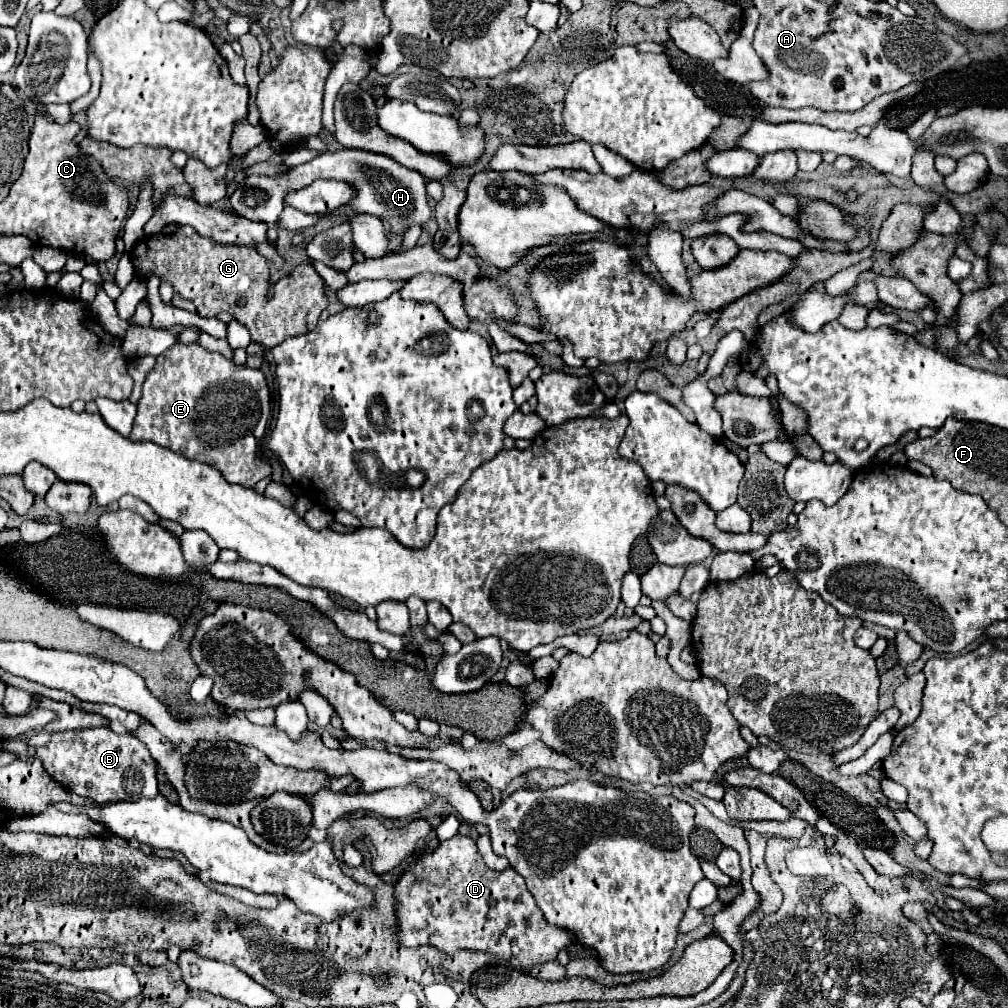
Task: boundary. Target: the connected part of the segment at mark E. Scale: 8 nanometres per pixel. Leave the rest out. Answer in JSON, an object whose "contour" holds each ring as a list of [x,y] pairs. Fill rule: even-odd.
{"contour":[[[192,341],[188,345],[174,343],[164,351],[164,355],[156,357],[154,369],[146,375],[144,395],[138,401],[138,413],[130,437],[134,441],[152,441],[156,445],[170,447],[172,451],[188,459],[218,467],[230,483],[254,487],[260,479],[272,473],[270,463],[266,461],[264,451],[260,449],[262,439],[266,435],[268,417],[270,417],[270,389],[260,369],[236,365],[222,353],[204,349],[198,341]]]}

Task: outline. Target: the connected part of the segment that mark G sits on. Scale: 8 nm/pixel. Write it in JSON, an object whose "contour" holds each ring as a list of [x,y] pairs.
{"contour":[[[180,227],[172,235],[144,237],[132,251],[132,263],[138,277],[158,275],[168,279],[184,299],[196,305],[200,317],[212,319],[220,311],[232,313],[236,321],[248,325],[252,341],[264,349],[312,331],[330,301],[324,291],[324,279],[312,265],[300,263],[290,275],[272,283],[270,263],[254,247],[222,245],[202,237],[194,227]]]}

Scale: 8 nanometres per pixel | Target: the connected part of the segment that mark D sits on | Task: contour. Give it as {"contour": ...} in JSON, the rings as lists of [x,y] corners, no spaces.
{"contour":[[[456,833],[452,839],[440,841],[434,851],[414,859],[396,883],[396,897],[400,921],[398,939],[406,947],[434,945],[450,955],[458,949],[488,951],[494,955],[496,965],[528,971],[528,967],[534,963],[556,959],[558,951],[568,949],[568,945],[574,941],[570,933],[546,923],[542,909],[536,905],[524,879],[512,867],[506,871],[490,871],[478,853],[476,841],[460,833]]]}

